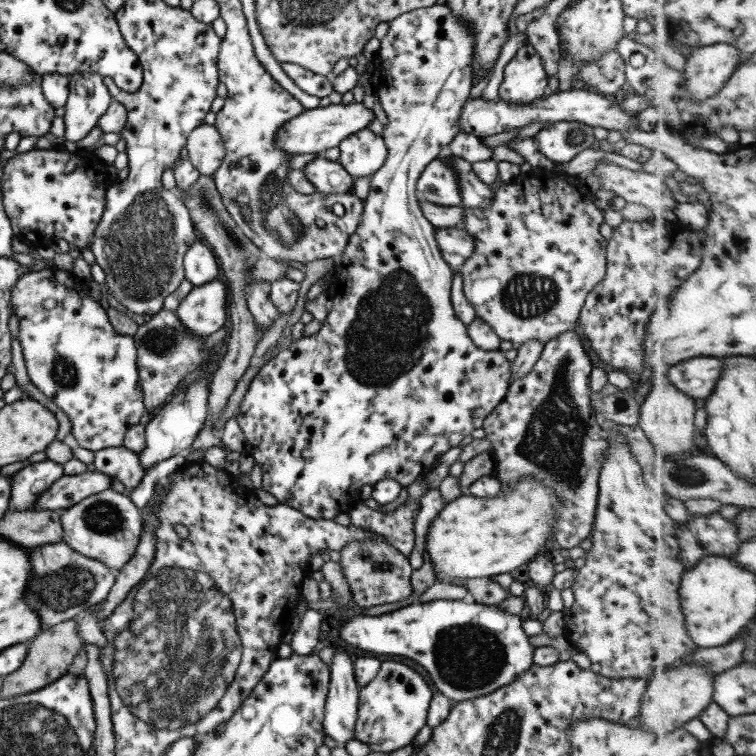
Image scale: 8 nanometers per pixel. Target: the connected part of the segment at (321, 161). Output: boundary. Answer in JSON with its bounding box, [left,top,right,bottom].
[303,154,354,197]

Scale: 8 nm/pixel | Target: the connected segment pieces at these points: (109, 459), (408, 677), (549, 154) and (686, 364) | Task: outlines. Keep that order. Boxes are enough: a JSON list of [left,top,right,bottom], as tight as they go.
[[92,445,144,492],[354,662,431,754],[537,122,597,167],[666,356,725,403]]

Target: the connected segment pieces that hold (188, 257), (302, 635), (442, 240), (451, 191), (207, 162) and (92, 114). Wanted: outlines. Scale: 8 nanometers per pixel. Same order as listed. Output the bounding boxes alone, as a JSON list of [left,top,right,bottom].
[[182,239,219,286],[289,609,324,655],[434,227,475,269],[417,155,461,206],[186,125,224,175],[63,72,112,142]]

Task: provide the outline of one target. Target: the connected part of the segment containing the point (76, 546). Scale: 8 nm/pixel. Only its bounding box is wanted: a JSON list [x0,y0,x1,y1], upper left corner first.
[59,489,141,572]

